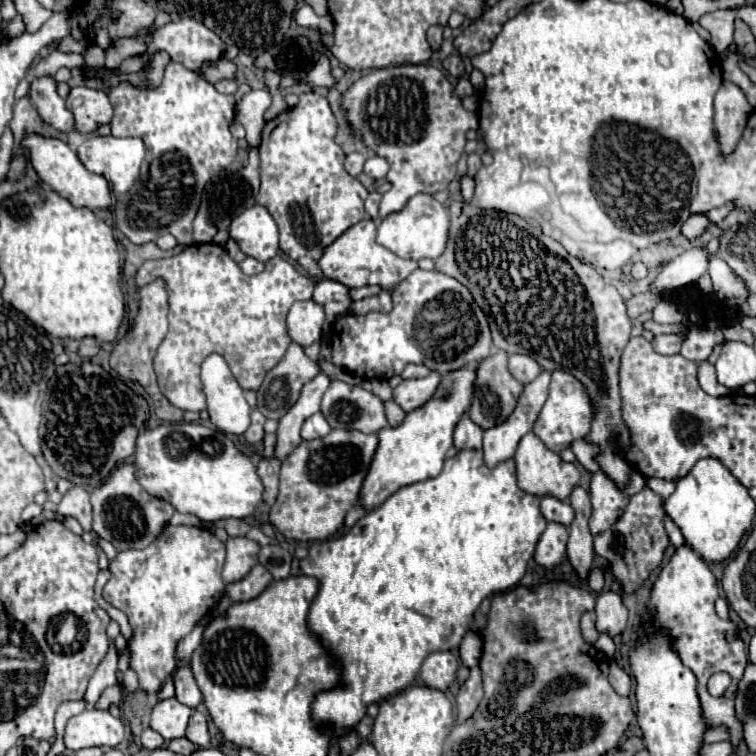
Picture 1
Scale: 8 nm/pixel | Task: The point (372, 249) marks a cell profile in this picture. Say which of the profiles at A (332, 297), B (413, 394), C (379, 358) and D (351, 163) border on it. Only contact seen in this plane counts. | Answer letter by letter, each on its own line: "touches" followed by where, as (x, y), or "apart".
A: touches (338, 282)
B: apart
C: touches (402, 280)
D: apart

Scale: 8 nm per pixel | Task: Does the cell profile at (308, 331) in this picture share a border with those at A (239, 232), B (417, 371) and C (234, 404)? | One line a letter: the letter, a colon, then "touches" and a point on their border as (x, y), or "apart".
A: apart
B: apart
C: apart

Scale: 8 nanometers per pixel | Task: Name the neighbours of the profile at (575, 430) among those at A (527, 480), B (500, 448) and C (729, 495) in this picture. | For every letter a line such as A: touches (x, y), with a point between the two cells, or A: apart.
A: touches (544, 443)
B: touches (544, 402)
C: apart

